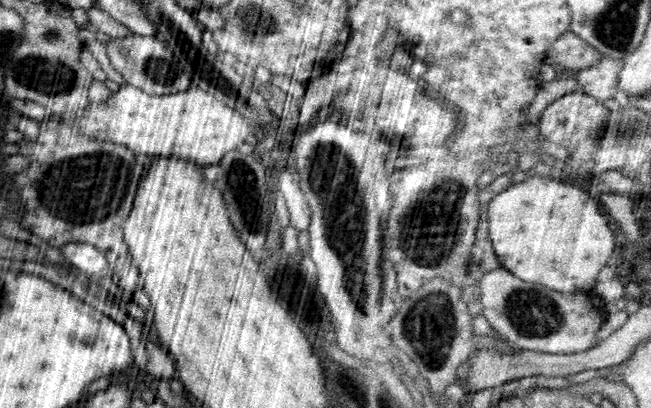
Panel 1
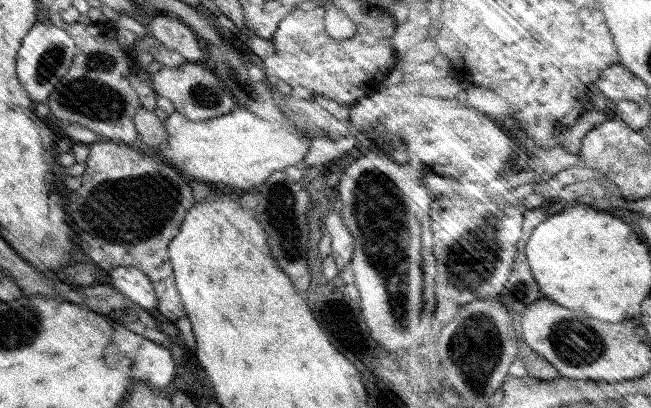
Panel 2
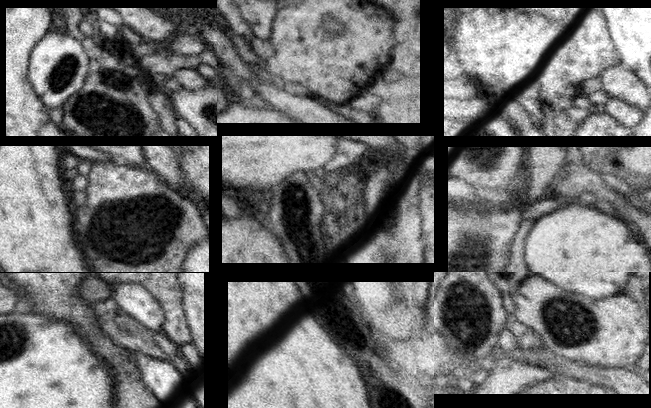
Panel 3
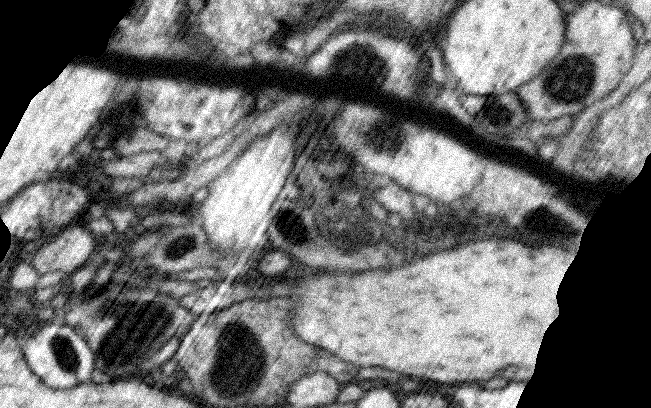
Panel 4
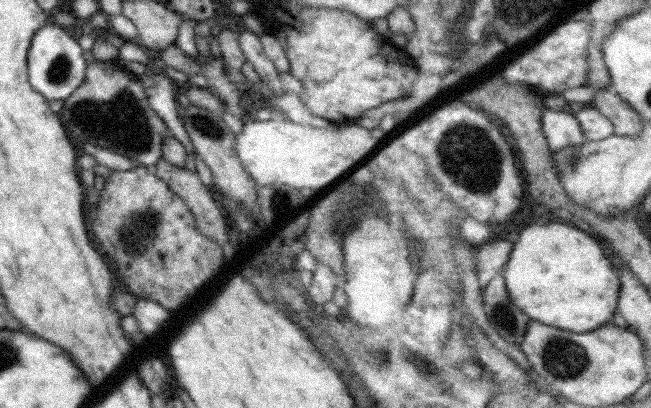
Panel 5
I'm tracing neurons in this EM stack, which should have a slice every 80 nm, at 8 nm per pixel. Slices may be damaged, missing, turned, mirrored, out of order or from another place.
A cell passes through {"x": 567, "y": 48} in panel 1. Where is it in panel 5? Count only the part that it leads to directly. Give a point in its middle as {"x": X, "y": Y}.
{"x": 627, "y": 123}

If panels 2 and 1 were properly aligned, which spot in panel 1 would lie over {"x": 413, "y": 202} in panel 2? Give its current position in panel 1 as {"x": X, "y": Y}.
{"x": 370, "y": 177}

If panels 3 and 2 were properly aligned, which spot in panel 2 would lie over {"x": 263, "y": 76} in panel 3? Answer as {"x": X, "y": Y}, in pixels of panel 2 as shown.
{"x": 268, "y": 78}

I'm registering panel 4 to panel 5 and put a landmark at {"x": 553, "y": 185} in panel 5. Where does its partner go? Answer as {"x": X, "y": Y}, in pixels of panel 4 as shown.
{"x": 425, "y": 1}

